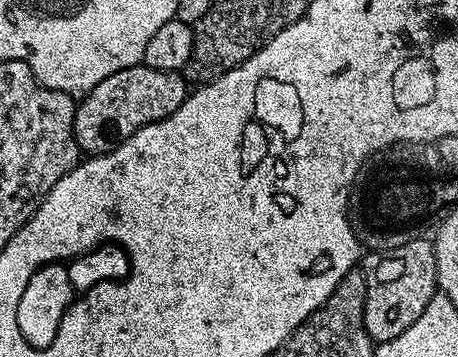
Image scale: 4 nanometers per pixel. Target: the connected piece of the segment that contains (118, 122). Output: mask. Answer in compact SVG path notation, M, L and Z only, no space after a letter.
M143 64L122 68L114 76L106 76L102 84L79 99L74 116L74 136L85 155L108 154L146 124L162 120L182 108L190 93L183 73L155 71Z

